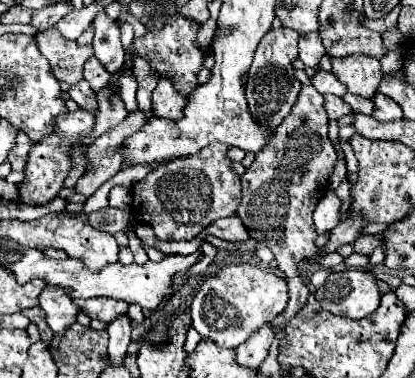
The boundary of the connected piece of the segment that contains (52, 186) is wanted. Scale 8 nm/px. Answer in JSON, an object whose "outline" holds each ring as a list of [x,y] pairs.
{"outline":[[[77,109],[75,113],[65,113],[57,119],[57,127],[55,131],[45,137],[41,143],[33,145],[27,157],[27,165],[25,165],[25,177],[23,181],[17,185],[19,189],[19,203],[23,205],[45,205],[47,201],[51,201],[57,191],[63,187],[63,179],[69,173],[71,161],[69,161],[69,149],[73,145],[81,145],[81,141],[93,131],[93,123],[95,123],[95,115],[83,109]]]}

